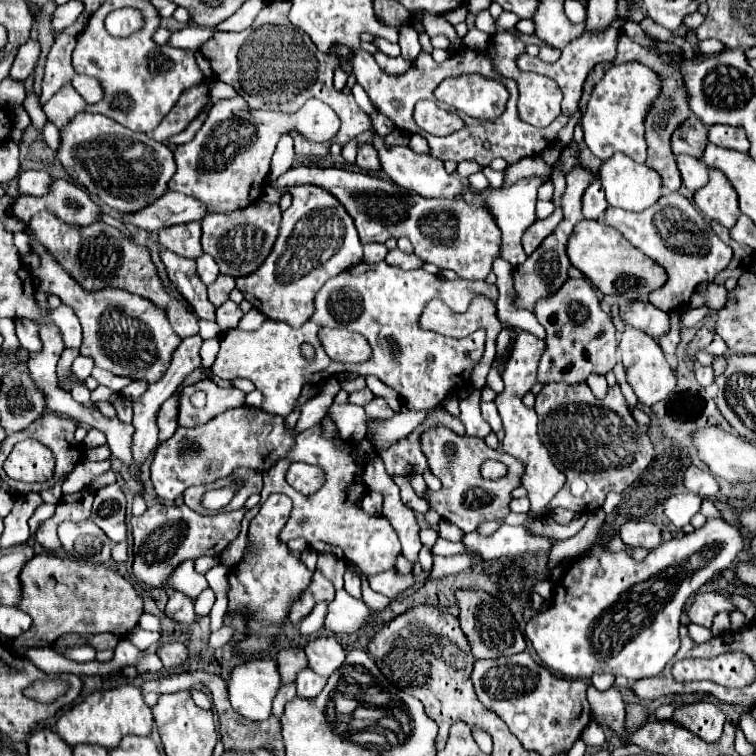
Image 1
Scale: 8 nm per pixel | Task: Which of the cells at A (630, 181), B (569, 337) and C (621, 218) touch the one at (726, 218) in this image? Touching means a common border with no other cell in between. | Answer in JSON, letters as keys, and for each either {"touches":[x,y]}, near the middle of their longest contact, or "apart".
{"A":"apart","B":"apart","C":{"touches":[700,212]}}

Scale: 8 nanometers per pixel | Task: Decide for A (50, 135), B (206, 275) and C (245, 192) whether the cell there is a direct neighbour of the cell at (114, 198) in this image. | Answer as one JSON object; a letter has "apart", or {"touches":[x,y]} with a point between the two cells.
{"A":{"touches":[59,141]},"B":"apart","C":{"touches":[175,170]}}

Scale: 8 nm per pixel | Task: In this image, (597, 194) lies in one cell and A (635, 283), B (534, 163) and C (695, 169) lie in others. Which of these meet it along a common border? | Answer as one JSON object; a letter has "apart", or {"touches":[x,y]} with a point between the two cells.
{"A":{"touches":[593,218]},"B":"apart","C":"apart"}

